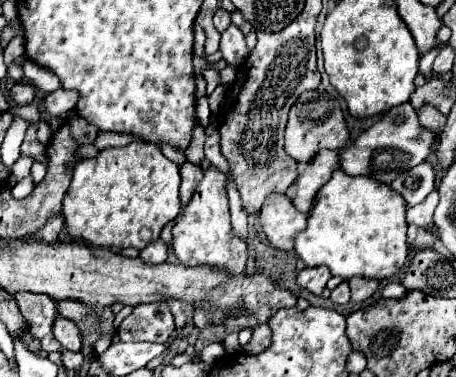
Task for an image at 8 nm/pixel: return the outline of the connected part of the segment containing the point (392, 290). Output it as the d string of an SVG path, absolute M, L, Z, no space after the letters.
M398 282L386 284L386 286L382 288L382 292L380 292L382 298L402 298L404 294L406 294L406 288L404 288L402 284L398 284Z

